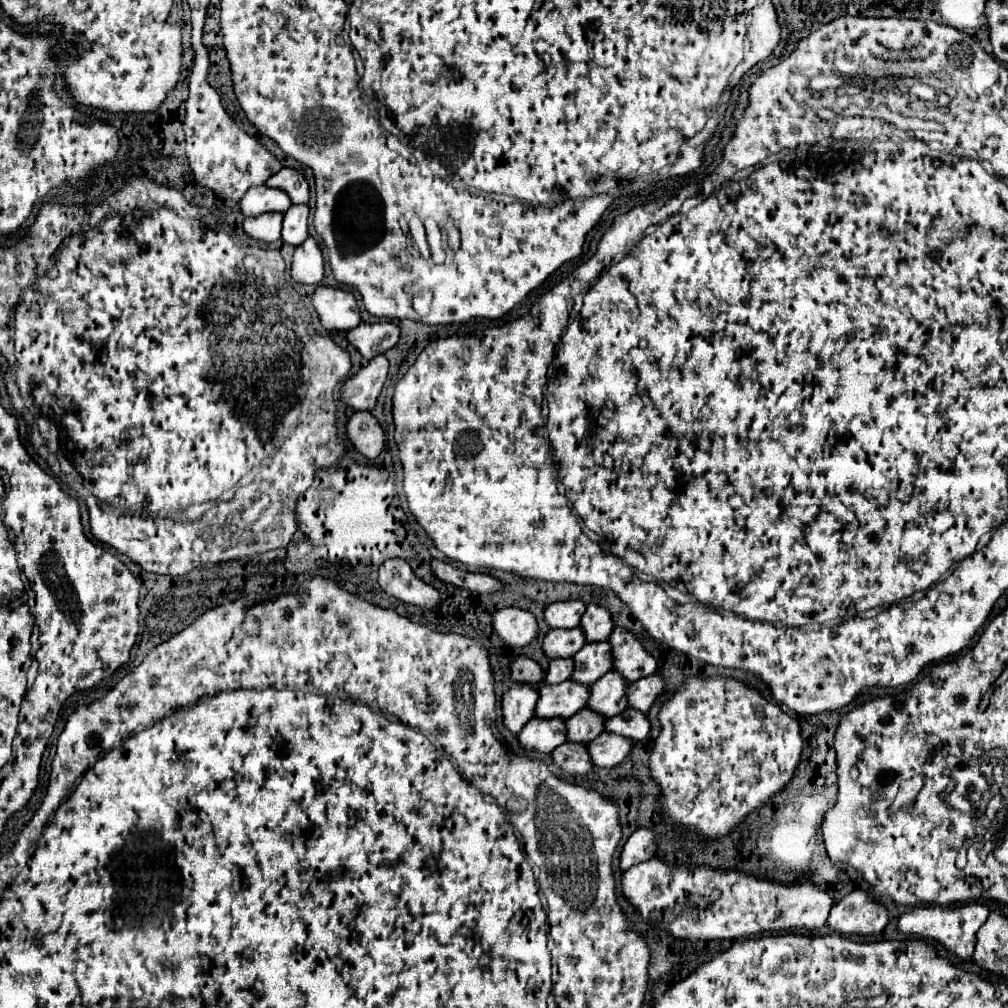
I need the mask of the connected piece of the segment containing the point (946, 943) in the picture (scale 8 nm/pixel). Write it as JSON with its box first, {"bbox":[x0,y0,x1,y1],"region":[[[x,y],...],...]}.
{"bbox":[899,903,989,959],"region":[[[969,903],[963,907],[913,907],[899,917],[899,931],[913,937],[931,937],[949,951],[953,951],[959,959],[971,959],[975,951],[977,931],[987,921],[989,907],[983,903]]]}

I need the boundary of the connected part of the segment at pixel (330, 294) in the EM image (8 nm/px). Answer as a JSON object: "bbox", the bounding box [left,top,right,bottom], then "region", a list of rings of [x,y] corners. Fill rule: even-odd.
{"bbox":[313,285,361,331],"region":[[[319,285],[313,293],[313,305],[327,331],[351,331],[361,323],[359,305],[351,291]]]}

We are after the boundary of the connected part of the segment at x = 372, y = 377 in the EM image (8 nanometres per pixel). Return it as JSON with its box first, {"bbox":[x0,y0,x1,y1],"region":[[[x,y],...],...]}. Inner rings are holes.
{"bbox":[343,355,389,411],"region":[[[377,355],[357,375],[349,377],[343,385],[345,405],[355,411],[371,411],[383,389],[389,373],[389,361],[385,355]]]}

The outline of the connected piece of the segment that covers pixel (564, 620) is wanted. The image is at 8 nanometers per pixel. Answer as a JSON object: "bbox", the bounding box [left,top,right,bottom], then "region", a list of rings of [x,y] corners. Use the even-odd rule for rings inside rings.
{"bbox":[545,601,585,629],"region":[[[561,601],[561,603],[551,603],[545,609],[545,621],[551,627],[561,627],[561,629],[571,629],[581,623],[581,615],[585,613],[583,601]]]}

